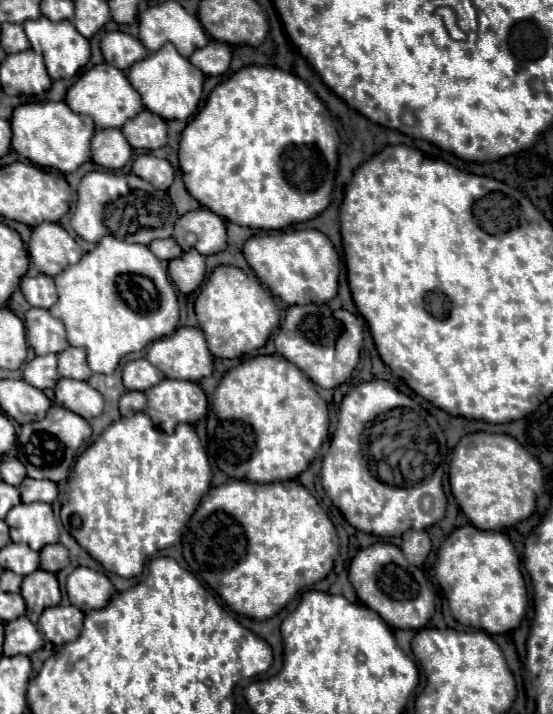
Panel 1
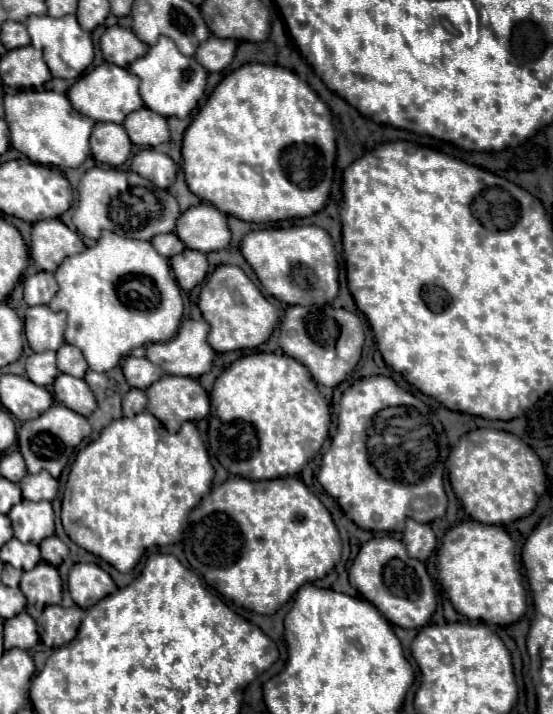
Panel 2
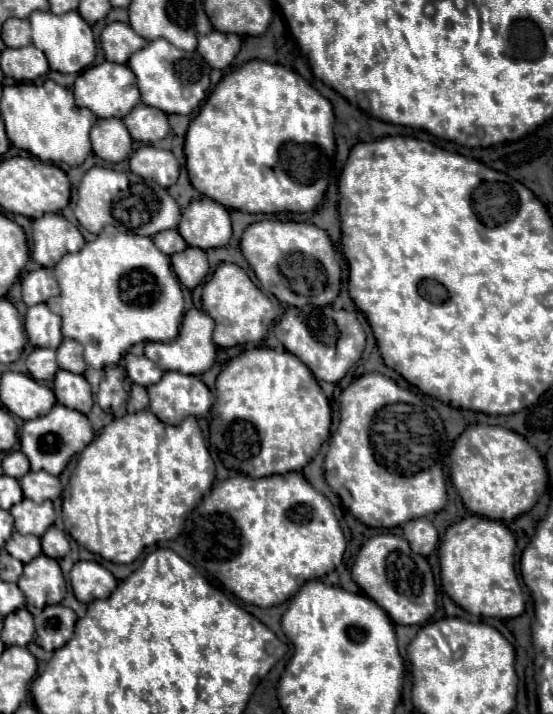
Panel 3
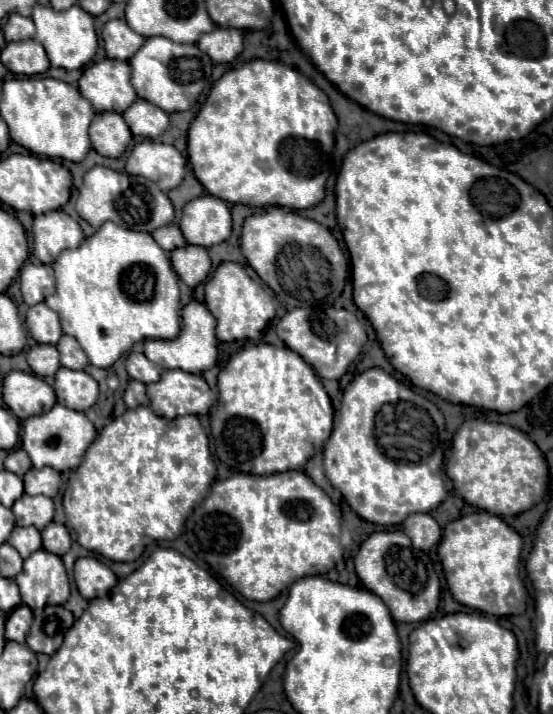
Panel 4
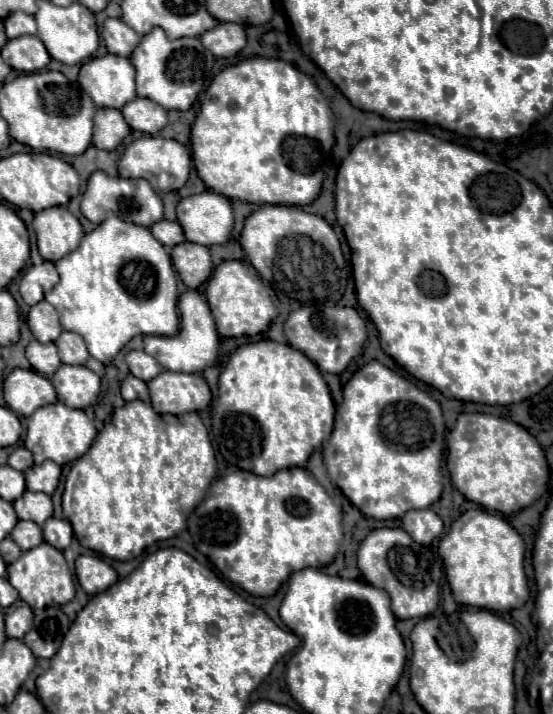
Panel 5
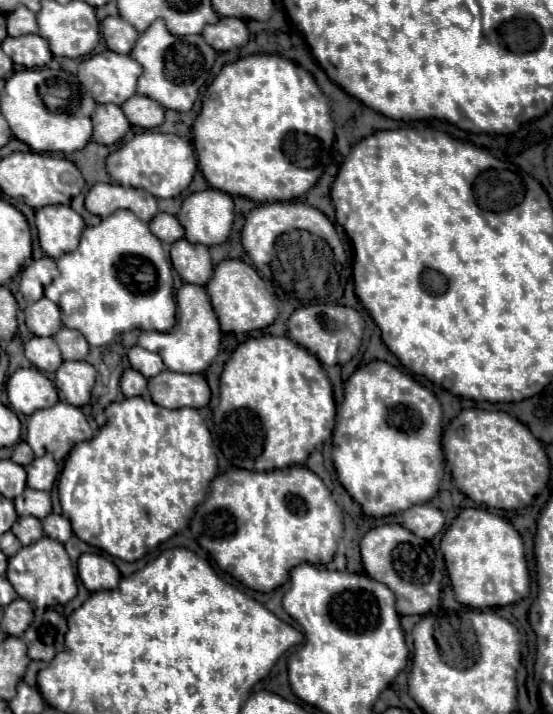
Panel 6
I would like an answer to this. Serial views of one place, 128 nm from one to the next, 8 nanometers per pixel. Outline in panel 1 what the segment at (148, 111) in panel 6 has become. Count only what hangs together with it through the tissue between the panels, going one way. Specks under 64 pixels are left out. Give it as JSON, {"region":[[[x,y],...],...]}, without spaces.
{"region":[[[142,110],[138,116],[128,120],[122,132],[128,144],[136,150],[156,150],[156,148],[166,146],[168,142],[166,122],[148,110]]]}

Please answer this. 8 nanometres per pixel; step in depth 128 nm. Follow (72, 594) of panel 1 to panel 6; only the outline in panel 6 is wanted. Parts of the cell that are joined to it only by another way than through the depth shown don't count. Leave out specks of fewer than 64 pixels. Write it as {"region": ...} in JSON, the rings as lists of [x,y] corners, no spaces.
{"region":[[[82,554],[78,558],[78,576],[90,592],[116,588],[120,582],[118,568],[102,554]]]}

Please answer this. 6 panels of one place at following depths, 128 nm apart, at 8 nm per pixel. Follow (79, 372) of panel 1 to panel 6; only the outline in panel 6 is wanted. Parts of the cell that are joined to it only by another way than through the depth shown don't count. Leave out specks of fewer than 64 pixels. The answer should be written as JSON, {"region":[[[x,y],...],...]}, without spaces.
{"region":[[[62,328],[54,336],[54,340],[58,342],[64,360],[84,360],[88,350],[90,350],[90,346],[84,340],[84,336],[80,336],[80,332],[70,330],[70,328]]]}

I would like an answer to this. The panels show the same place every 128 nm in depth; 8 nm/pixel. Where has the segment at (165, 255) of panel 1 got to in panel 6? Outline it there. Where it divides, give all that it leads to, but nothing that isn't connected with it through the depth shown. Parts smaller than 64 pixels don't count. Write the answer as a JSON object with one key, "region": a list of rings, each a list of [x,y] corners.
{"region":[[[166,212],[156,214],[154,220],[150,220],[148,226],[150,226],[152,234],[154,234],[158,240],[168,242],[168,244],[184,238],[184,228],[182,228],[180,222],[176,220],[176,216],[170,216],[170,214],[166,214]]]}

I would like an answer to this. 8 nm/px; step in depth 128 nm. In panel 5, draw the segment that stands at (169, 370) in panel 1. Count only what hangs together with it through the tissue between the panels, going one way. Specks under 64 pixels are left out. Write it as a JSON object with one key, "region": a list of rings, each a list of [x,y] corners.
{"region":[[[188,290],[180,296],[180,332],[176,336],[144,336],[144,352],[148,352],[158,364],[172,372],[202,372],[212,366],[218,356],[218,332],[212,320],[212,312],[204,296],[196,290]]]}

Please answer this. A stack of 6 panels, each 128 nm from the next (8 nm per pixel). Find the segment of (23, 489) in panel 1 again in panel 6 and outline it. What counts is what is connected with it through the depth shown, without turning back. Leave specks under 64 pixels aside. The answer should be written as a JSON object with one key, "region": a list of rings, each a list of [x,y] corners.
{"region":[[[42,456],[36,458],[32,464],[28,464],[26,472],[28,472],[28,486],[32,490],[50,492],[58,476],[58,464],[52,460],[52,456]]]}

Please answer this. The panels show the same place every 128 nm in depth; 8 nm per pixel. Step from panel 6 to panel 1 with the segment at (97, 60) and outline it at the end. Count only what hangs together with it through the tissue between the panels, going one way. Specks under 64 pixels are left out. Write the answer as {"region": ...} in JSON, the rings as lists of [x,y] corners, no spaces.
{"region":[[[106,62],[82,72],[78,80],[68,88],[64,102],[68,104],[68,108],[72,108],[72,112],[92,116],[96,128],[122,128],[126,120],[130,120],[144,108],[140,94],[132,88],[126,74]]]}

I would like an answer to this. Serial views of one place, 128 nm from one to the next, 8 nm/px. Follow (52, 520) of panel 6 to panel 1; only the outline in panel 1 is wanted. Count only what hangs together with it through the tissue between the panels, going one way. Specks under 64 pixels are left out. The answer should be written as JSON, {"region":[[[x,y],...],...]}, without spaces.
{"region":[[[50,544],[40,550],[40,568],[46,572],[60,572],[68,566],[68,550],[62,544]]]}

